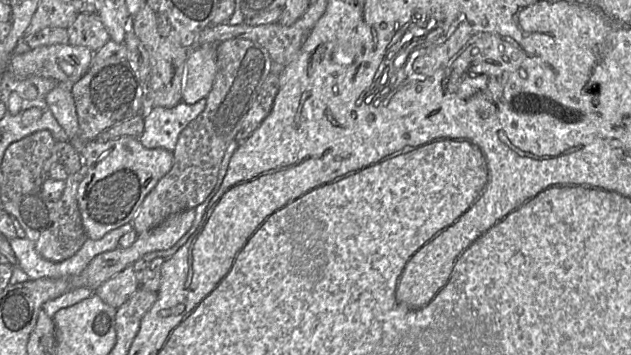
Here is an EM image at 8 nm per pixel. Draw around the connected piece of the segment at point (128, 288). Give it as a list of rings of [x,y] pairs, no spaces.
[[[129,266],[114,277],[101,284],[94,293],[107,305],[118,309],[138,289],[139,281],[133,266]]]

